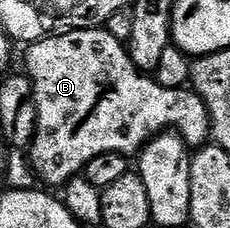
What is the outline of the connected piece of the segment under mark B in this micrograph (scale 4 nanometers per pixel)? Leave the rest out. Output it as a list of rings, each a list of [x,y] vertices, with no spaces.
[[[104,27],[70,29],[67,33],[54,33],[51,37],[45,37],[41,41],[32,42],[28,46],[28,49],[29,54],[25,57],[26,67],[24,66],[24,68],[27,70],[28,77],[33,81],[33,98],[37,104],[37,130],[35,131],[35,139],[27,152],[30,161],[33,163],[33,169],[42,182],[46,181],[49,185],[64,187],[74,177],[84,174],[87,163],[91,163],[91,159],[95,159],[95,155],[103,155],[104,153],[140,154],[148,141],[152,141],[154,137],[159,137],[166,131],[176,131],[180,136],[185,138],[185,144],[190,147],[200,147],[210,140],[211,126],[209,124],[209,112],[201,96],[190,91],[188,88],[168,89],[167,87],[159,87],[159,83],[152,76],[137,70],[135,63],[129,58],[128,48],[126,48],[122,41],[110,35]]]

